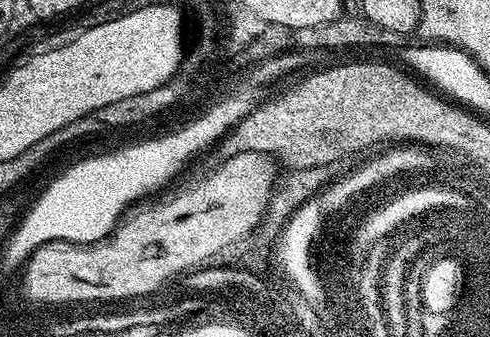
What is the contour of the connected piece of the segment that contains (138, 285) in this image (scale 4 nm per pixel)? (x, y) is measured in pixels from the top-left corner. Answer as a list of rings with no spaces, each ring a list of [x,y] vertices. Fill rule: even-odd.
[[[237,150],[236,158],[224,164],[208,184],[200,184],[196,192],[188,192],[188,196],[180,196],[180,200],[172,200],[172,204],[160,204],[160,208],[152,208],[152,212],[148,212],[148,208],[132,212],[132,216],[124,220],[120,232],[116,232],[112,240],[104,240],[104,244],[95,244],[93,248],[68,248],[66,242],[46,242],[34,250],[24,265],[22,285],[38,300],[117,296],[120,302],[127,302],[147,297],[147,292],[162,287],[171,276],[179,277],[183,265],[193,264],[197,269],[199,260],[205,262],[205,257],[235,249],[256,220],[268,210],[279,174],[277,161],[270,154]]]

